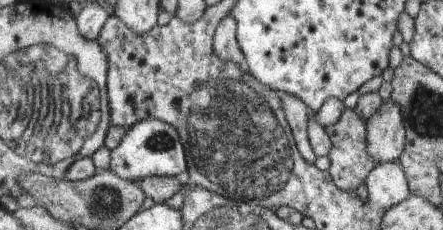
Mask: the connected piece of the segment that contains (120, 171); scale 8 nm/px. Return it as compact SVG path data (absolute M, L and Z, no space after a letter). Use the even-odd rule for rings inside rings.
M146 118L138 121L126 131L120 145L111 150L109 170L120 179L137 182L138 179L152 176L176 176L183 171L191 171L186 159L186 146L177 128L165 121Z

